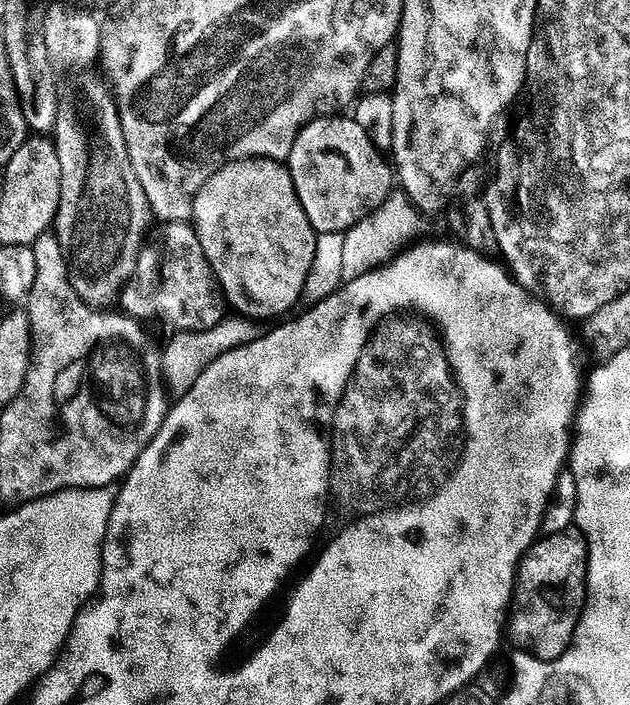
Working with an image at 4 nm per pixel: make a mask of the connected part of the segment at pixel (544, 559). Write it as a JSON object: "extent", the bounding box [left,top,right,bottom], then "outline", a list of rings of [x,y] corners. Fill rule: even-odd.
{"extent":[506,526,588,660],"outline":[[[575,526],[562,529],[558,533],[545,535],[526,553],[527,562],[516,569],[516,586],[512,590],[510,615],[506,620],[506,632],[516,643],[517,649],[526,651],[539,660],[550,660],[560,655],[573,643],[576,635],[576,623],[584,608],[584,587],[588,573],[588,547],[584,536]]]}

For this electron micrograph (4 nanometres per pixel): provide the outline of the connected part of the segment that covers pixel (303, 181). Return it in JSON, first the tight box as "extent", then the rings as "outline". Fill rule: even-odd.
{"extent":[286,114,394,233],"outline":[[[348,114],[335,116],[319,116],[311,120],[294,138],[294,146],[290,150],[286,167],[294,182],[294,190],[298,194],[298,202],[302,202],[302,210],[316,233],[342,232],[354,226],[364,216],[368,216],[384,201],[394,188],[394,168],[382,157],[381,149],[373,147],[366,138],[366,132],[358,122]]]}

